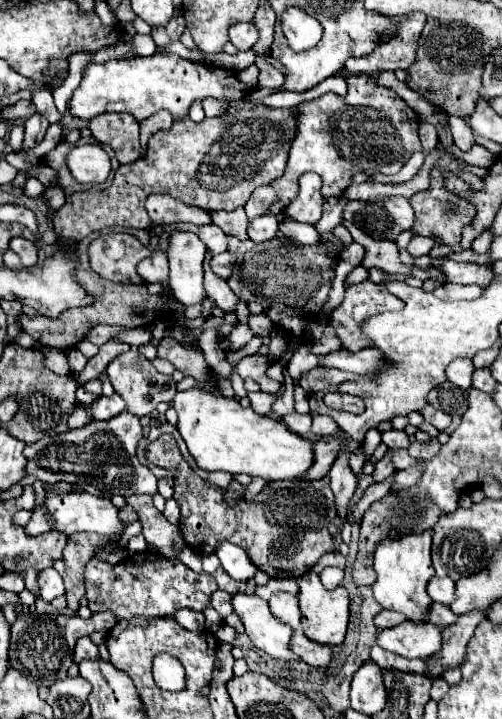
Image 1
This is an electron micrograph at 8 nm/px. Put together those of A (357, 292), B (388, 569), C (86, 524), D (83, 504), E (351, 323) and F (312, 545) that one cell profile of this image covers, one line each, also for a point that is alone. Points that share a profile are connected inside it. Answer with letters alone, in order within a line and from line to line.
A E
B
C D
F

